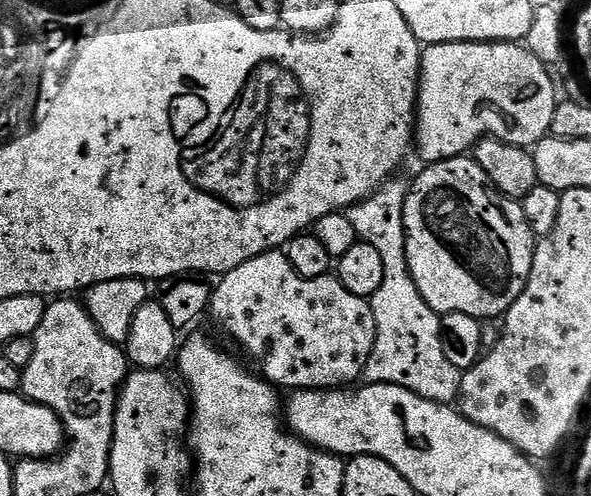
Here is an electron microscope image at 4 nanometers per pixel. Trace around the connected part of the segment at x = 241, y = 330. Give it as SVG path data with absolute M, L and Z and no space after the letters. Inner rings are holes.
M278 249L238 264L217 282L210 318L212 314L213 320L260 365L259 373L273 386L292 386L293 391L344 388L363 375L376 335L372 304L346 292L339 278L306 280L290 268L290 260L283 249Z

